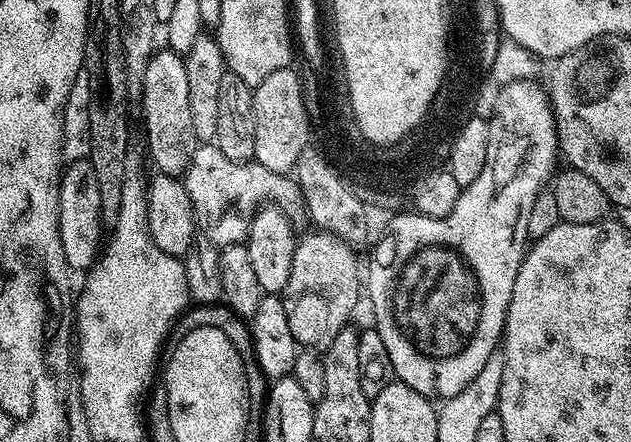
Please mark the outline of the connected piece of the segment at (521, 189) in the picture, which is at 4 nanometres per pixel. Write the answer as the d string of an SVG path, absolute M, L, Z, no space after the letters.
M512 82L499 90L500 98L496 101L496 110L488 121L490 143L486 151L486 167L482 167L482 175L474 179L474 183L463 186L460 190L458 203L454 203L454 211L445 217L424 217L421 213L409 211L401 217L396 217L388 225L384 238L376 245L372 258L366 261L366 301L372 304L372 317L378 335L382 335L386 352L390 355L390 363L394 363L394 371L403 385L409 385L423 397L429 399L447 399L458 395L458 391L465 389L486 367L486 359L497 352L504 336L504 320L510 307L510 295L514 291L514 279L518 279L518 267L524 261L526 246L529 244L528 224L530 223L530 207L534 207L534 199L540 190L551 182L554 170L557 168L558 146L556 144L556 120L552 114L552 107L548 100L547 92L536 86L535 82Z

